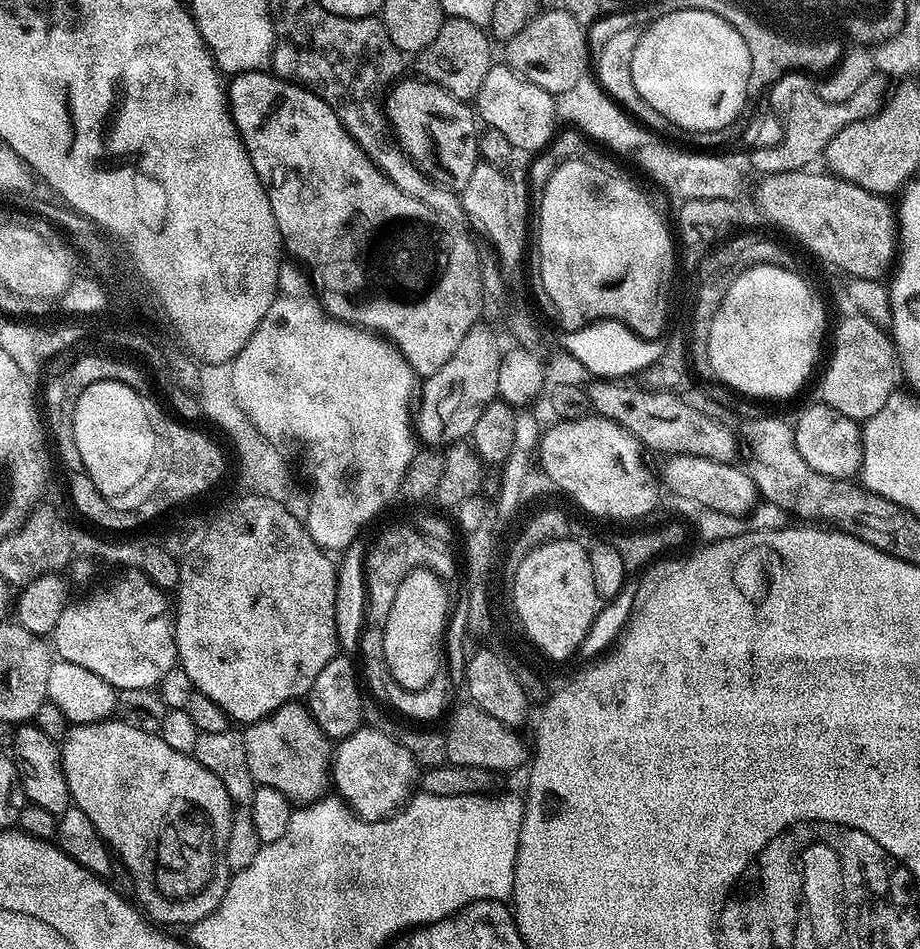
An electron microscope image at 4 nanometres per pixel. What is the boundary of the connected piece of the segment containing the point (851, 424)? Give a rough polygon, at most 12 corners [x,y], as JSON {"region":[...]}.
{"region":[[826,403],[794,420],[806,466],[839,480],[864,457],[861,425]]}

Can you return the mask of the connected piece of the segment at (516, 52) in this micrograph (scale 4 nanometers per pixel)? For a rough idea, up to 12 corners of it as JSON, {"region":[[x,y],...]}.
{"region":[[541,10],[503,59],[534,86],[570,90],[590,68],[585,25]]}

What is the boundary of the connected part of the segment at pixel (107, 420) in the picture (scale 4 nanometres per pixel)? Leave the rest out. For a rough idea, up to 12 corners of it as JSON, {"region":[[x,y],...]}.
{"region":[[124,382],[81,390],[70,429],[107,498],[144,480],[155,432]]}

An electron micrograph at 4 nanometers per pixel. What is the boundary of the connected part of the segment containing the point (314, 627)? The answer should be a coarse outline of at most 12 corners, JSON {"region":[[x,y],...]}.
{"region":[[244,500],[174,589],[179,667],[240,726],[338,652],[337,565]]}

